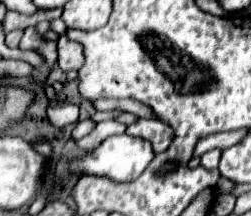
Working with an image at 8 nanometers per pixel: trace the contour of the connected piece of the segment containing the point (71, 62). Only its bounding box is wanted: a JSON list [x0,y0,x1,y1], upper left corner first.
[59,37,85,73]

